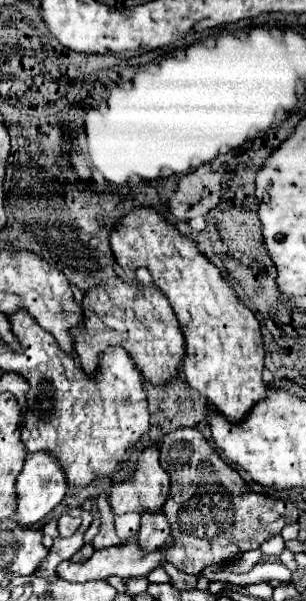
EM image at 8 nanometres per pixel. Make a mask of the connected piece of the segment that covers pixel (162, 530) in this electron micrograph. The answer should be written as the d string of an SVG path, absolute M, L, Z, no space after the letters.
M160 509L160 513L142 513L138 543L146 551L154 551L154 549L162 547L168 541L168 537L170 537L168 519L164 517L162 509Z

